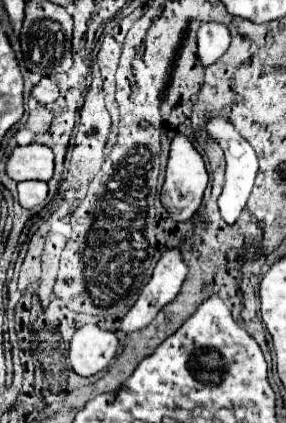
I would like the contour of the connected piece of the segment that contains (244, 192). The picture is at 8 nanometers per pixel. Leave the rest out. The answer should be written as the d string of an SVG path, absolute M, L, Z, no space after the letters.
M211 119L205 127L209 131L209 135L213 139L219 141L221 149L225 151L225 161L227 161L227 169L225 169L225 185L223 185L223 193L219 197L219 211L223 215L223 219L227 223L235 223L241 209L245 207L247 199L249 199L249 193L253 189L253 181L255 181L255 175L257 175L257 155L253 151L253 147L235 131L235 127L229 123L229 121L223 121L223 119Z

